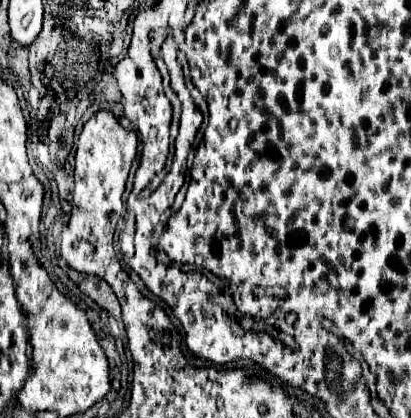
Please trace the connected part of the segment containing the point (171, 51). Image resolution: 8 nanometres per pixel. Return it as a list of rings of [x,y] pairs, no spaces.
[[[171,37],[163,43],[163,47],[161,47],[161,55],[163,56],[166,66],[171,65],[171,63],[179,63],[177,60],[178,49],[178,44],[174,39],[171,39]]]

